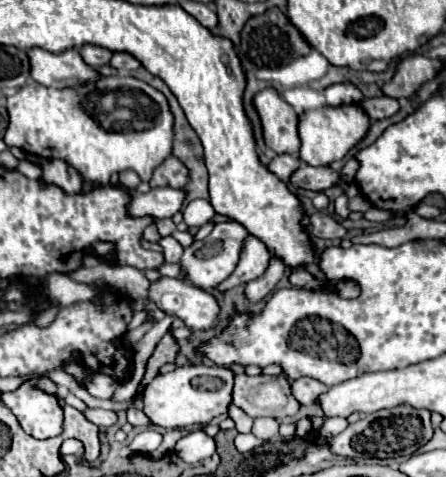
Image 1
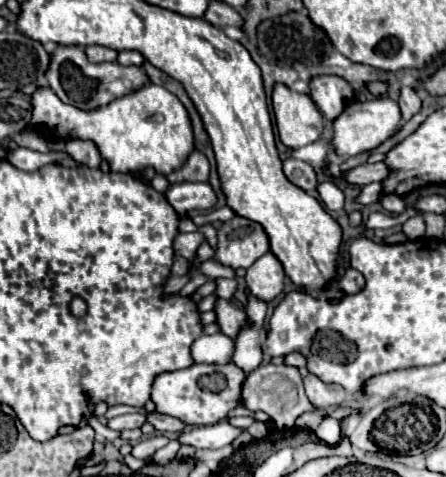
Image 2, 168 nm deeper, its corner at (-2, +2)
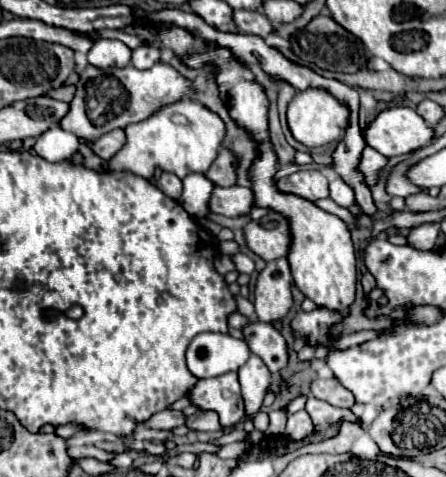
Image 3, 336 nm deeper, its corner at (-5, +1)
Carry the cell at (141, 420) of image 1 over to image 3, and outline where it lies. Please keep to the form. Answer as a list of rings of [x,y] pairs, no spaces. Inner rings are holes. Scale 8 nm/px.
[[[211,410],[195,412],[193,416],[189,416],[187,424],[189,424],[191,430],[199,430],[199,432],[215,432],[215,430],[221,428],[217,412],[211,412]]]

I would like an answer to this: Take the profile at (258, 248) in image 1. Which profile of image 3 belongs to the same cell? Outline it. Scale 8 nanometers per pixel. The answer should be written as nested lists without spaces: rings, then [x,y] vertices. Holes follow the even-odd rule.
[[[287,258],[267,262],[255,286],[255,312],[261,322],[281,320],[293,306],[291,272]]]

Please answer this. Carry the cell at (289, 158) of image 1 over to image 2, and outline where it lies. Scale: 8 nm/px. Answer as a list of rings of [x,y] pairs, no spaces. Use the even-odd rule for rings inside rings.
[[[288,157],[284,161],[284,175],[294,185],[298,185],[300,189],[304,189],[308,193],[314,193],[316,191],[316,171],[312,169],[312,165],[308,165],[308,163],[300,161],[300,159]]]

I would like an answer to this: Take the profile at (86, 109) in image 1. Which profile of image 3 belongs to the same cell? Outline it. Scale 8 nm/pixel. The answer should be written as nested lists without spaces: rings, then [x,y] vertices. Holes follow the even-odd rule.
[[[181,100],[179,104],[161,108],[159,112],[155,112],[155,116],[139,124],[129,124],[125,132],[127,144],[109,160],[109,170],[123,170],[149,180],[155,168],[177,174],[179,178],[185,178],[191,172],[207,172],[219,154],[227,130],[219,114],[211,112],[209,108],[195,100]],[[175,114],[183,114],[189,120],[189,124],[187,126],[177,124]]]

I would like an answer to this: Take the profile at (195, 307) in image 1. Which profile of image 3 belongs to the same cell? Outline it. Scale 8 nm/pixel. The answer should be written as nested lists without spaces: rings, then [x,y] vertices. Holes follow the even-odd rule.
[[[251,322],[243,328],[245,340],[253,354],[257,354],[269,368],[271,374],[281,372],[289,362],[287,342],[279,330],[265,322]]]

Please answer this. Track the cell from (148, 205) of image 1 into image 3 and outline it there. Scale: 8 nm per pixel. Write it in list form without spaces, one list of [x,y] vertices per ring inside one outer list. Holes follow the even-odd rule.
[[[217,186],[209,202],[213,214],[223,214],[229,218],[247,216],[253,206],[255,206],[253,190],[245,186],[229,186],[229,188]]]

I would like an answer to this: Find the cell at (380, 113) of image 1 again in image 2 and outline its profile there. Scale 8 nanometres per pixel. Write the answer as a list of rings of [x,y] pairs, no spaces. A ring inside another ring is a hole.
[[[402,87],[402,91],[400,91],[400,99],[398,99],[398,105],[400,105],[402,119],[408,121],[408,119],[420,109],[420,97],[418,97],[410,87]]]

